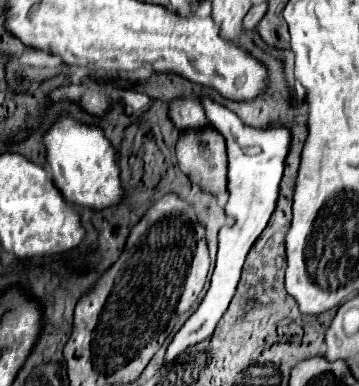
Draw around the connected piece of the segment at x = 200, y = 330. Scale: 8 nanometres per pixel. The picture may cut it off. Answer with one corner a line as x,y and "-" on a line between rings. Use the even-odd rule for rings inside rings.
201,96
199,100
205,108
209,122
223,134
225,144
227,144
227,156
229,156
229,182
227,182
229,200
225,206
227,222
219,230
219,252
217,252
217,262
215,262
215,270
211,276
211,286
209,286
205,298
201,300
199,308
189,316
189,320
173,336
173,340
165,352
165,362
173,362
189,346
195,346
195,344
207,340
213,334
219,318
225,314
225,310
235,294
245,256
251,250
257,236
267,226
267,222
275,210
279,182
283,176
283,160
289,150
289,130
287,128
279,126
279,128
255,130
255,128
245,126
237,118
237,114
233,114
227,106
213,100
211,96

